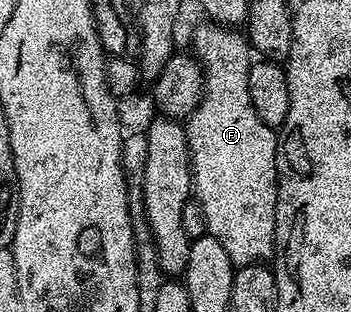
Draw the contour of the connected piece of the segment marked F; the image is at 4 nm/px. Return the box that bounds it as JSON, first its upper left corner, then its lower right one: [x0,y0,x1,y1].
[184,21,278,268]

